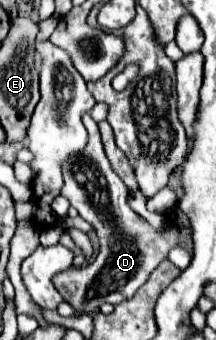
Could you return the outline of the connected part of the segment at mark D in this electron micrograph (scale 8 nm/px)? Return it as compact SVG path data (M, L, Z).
M87 114L83 116L85 128L89 130L89 144L81 154L75 154L63 166L63 190L61 194L71 202L79 216L95 226L101 242L101 252L93 264L63 270L53 278L59 294L67 304L73 306L75 316L93 314L103 302L121 304L131 300L135 292L147 282L151 272L167 258L167 252L179 242L177 226L171 226L165 234L159 234L149 226L139 214L135 214L127 204L127 188L121 178L111 170L109 160L103 152L101 134L97 122Z

